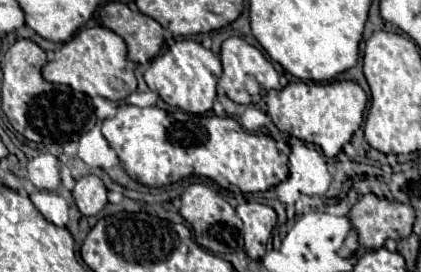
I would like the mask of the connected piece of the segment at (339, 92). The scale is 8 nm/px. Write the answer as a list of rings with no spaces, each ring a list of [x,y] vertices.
[[[349,79],[315,83],[315,81],[293,81],[279,91],[265,95],[267,113],[279,131],[291,133],[305,143],[313,143],[323,149],[325,157],[335,157],[345,143],[351,141],[353,133],[363,123],[363,111],[367,107],[365,91]]]

